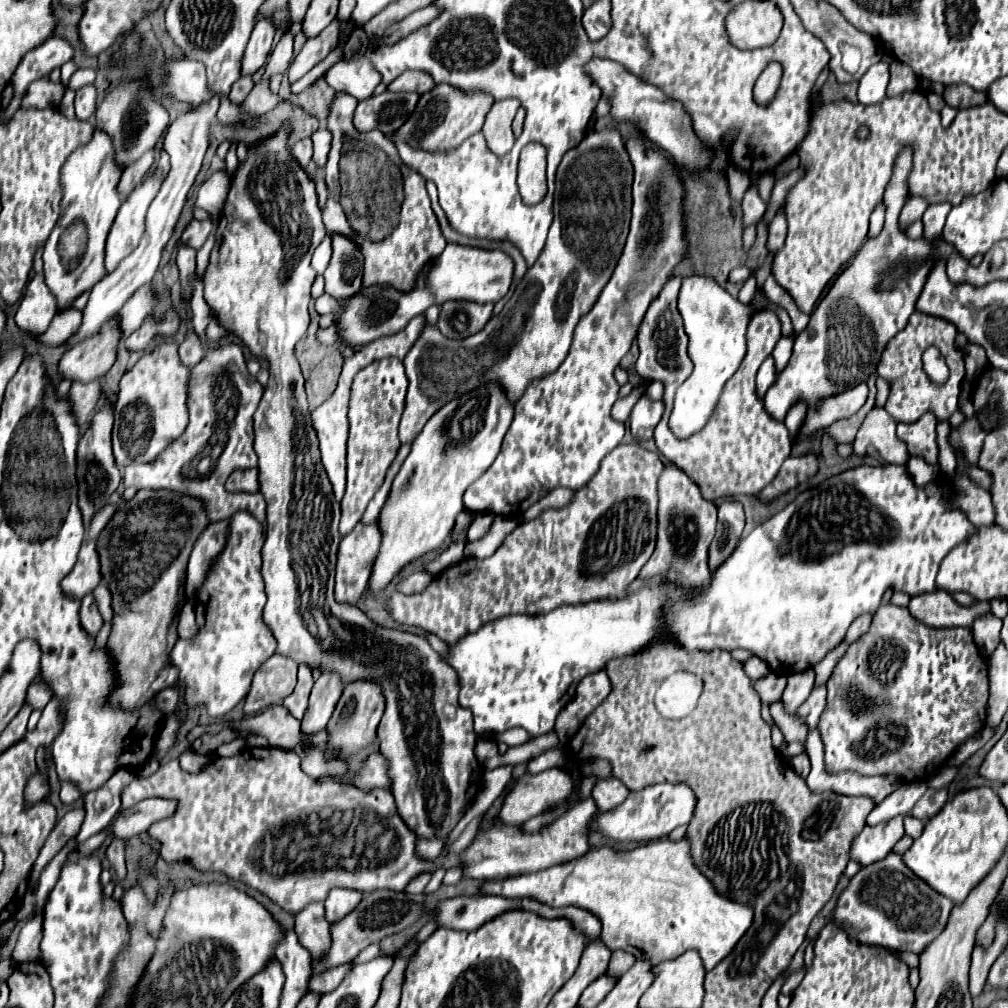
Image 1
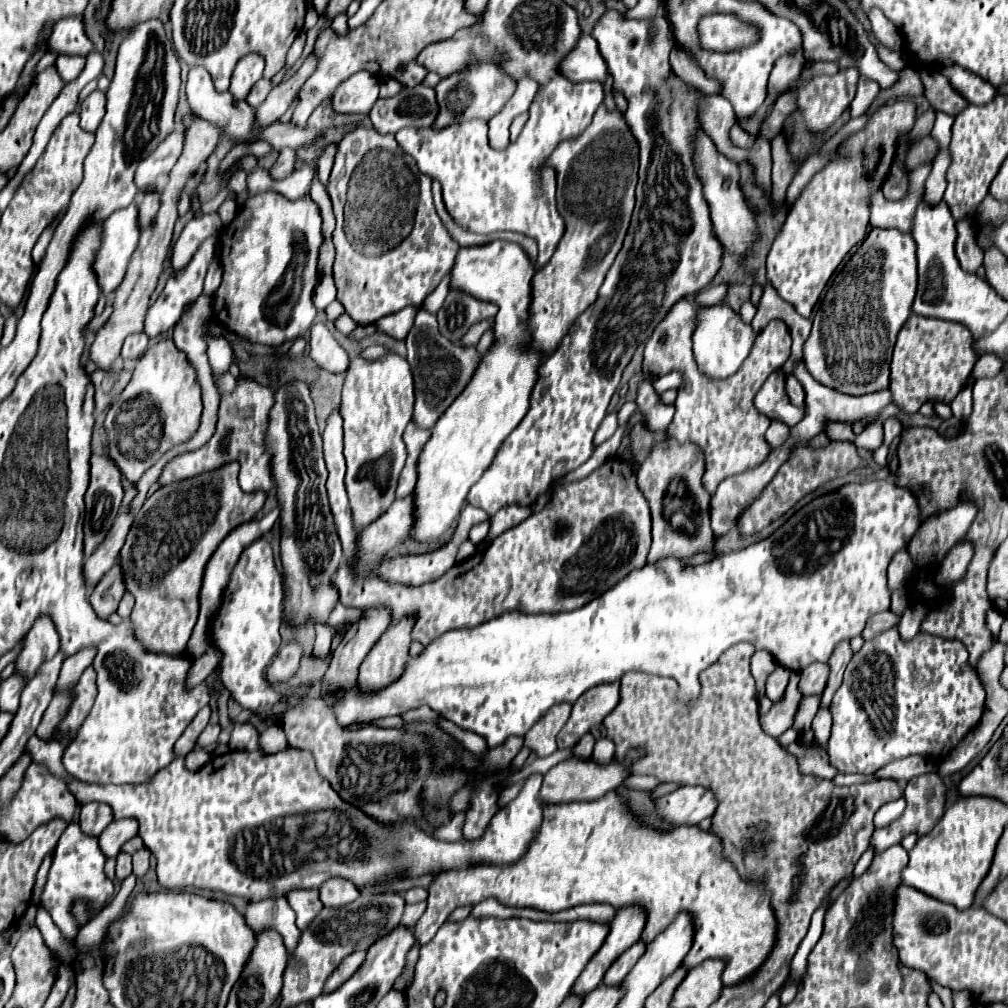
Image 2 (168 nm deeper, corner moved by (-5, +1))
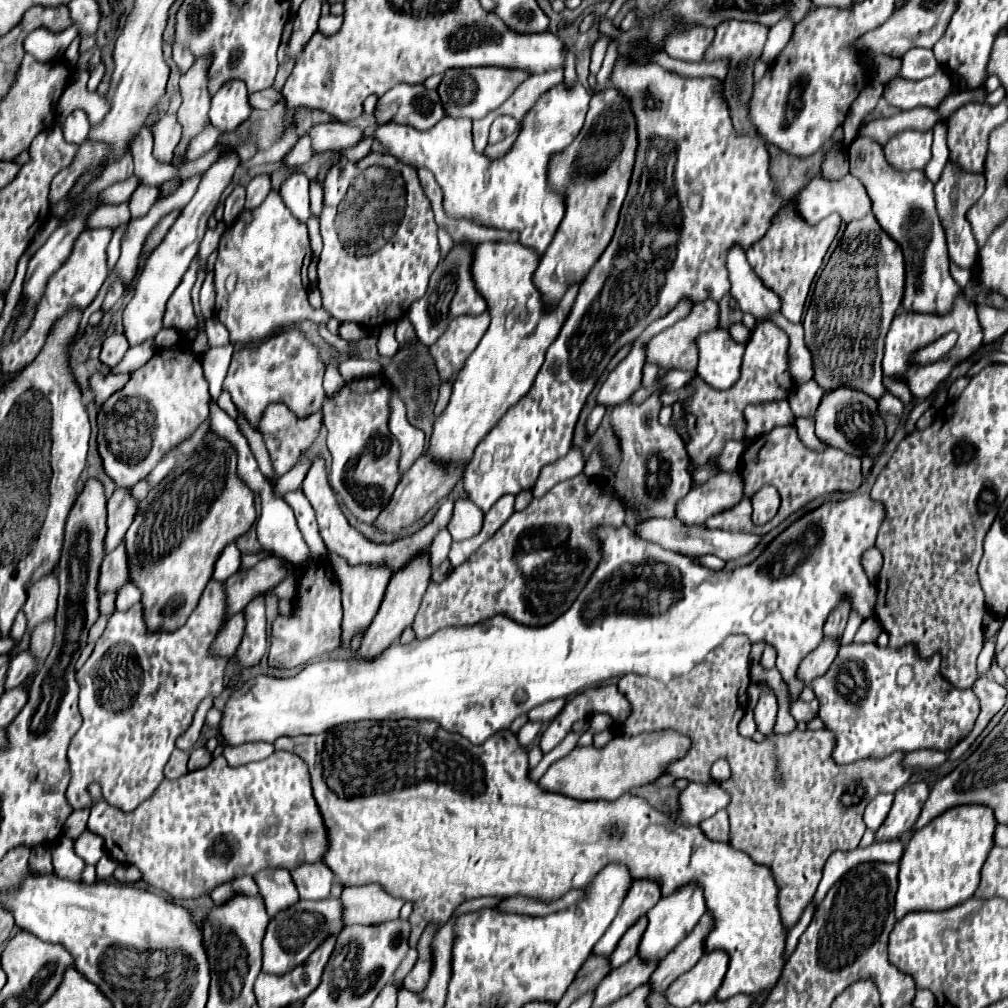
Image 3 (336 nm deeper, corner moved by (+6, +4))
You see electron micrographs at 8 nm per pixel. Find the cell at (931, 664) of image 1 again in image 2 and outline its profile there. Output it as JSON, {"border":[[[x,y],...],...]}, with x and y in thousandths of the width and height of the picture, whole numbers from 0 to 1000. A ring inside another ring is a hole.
{"border":[[[885,622],[847,648],[839,662],[837,676],[829,686],[823,707],[825,707],[825,729],[821,733],[819,745],[823,759],[833,767],[869,767],[877,759],[897,753],[903,749],[913,749],[921,753],[938,751],[952,733],[970,719],[976,707],[978,684],[960,656],[960,646],[950,634],[935,634],[923,628],[911,628],[905,636],[895,636],[891,624]]]}

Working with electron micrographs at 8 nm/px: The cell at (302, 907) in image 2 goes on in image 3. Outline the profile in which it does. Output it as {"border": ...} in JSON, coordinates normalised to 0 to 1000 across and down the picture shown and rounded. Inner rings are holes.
{"border":[[[263,861],[251,869],[257,887],[263,893],[263,901],[267,909],[273,909],[279,901],[293,897],[297,893],[297,885],[287,869],[287,863],[281,861]]]}

